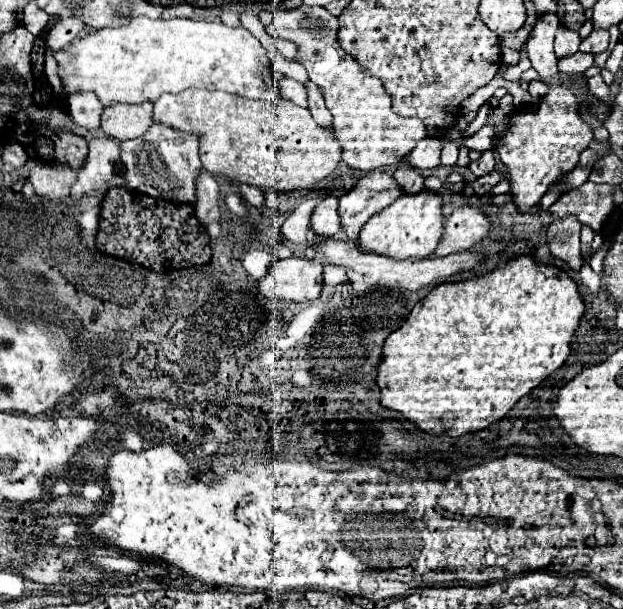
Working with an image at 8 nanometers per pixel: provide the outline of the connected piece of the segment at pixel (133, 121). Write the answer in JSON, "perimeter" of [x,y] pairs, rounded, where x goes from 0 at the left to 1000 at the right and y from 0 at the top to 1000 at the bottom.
{"perimeter":[[[230,166],[226,172],[178,172],[165,179],[162,209],[169,222],[194,232],[226,225],[246,202],[246,169]]]}

